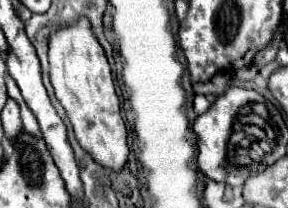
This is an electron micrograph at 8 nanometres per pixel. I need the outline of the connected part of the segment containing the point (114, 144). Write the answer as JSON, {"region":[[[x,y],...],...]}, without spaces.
{"region":[[[81,18],[75,24],[57,30],[49,40],[49,64],[51,64],[51,84],[55,96],[65,108],[75,138],[85,152],[93,156],[97,164],[109,170],[123,170],[129,158],[127,128],[121,118],[121,102],[115,94],[115,82],[111,66],[97,38],[91,32],[91,24]]]}

